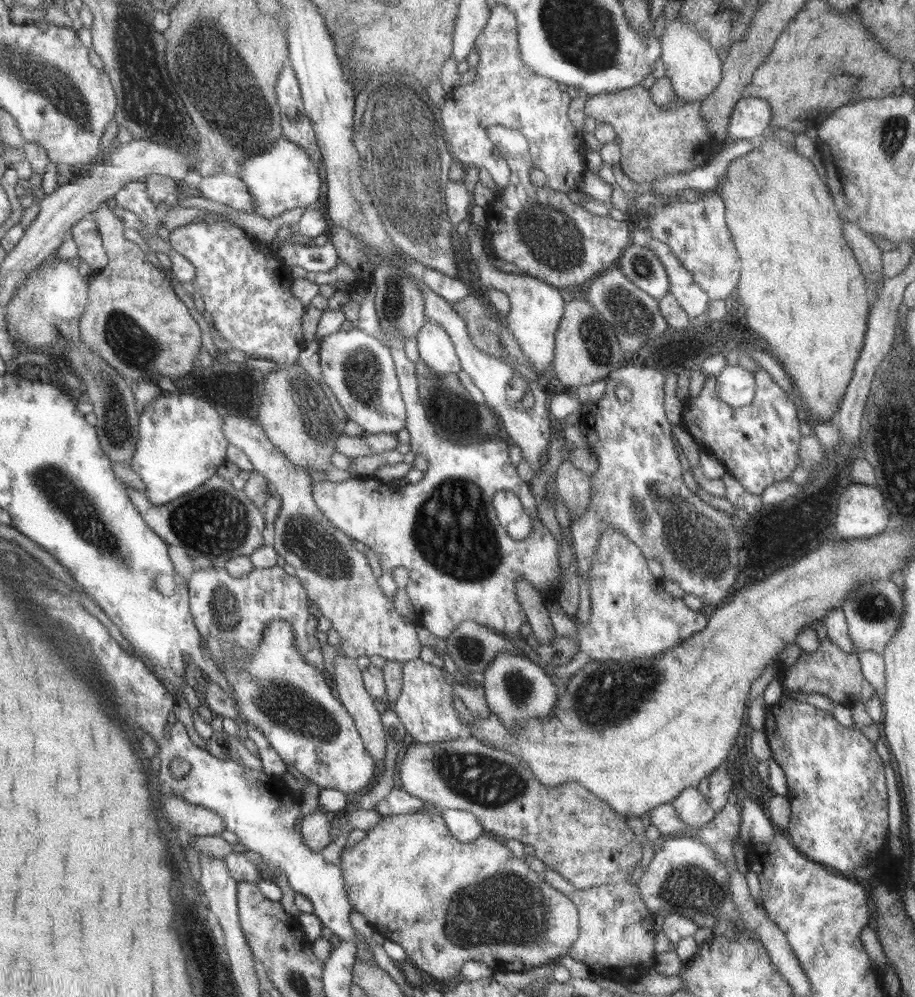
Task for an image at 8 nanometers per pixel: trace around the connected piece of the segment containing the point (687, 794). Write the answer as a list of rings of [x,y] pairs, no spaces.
[[[688,788],[679,795],[678,799],[671,803],[677,812],[678,818],[684,820],[689,828],[706,826],[717,813],[697,788]]]

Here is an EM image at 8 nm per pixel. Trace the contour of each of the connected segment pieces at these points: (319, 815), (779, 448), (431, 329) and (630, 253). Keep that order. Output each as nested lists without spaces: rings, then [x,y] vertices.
[[[321,808],[308,814],[300,823],[300,832],[303,832],[303,841],[307,847],[320,852],[331,843],[331,820],[335,815]]]
[[[758,368],[755,376],[755,397],[748,406],[734,408],[720,400],[715,384],[716,376],[709,377],[705,382],[700,394],[690,397],[685,404],[681,414],[682,424],[680,427],[694,439],[701,451],[713,455],[718,462],[726,468],[726,471],[734,476],[744,488],[744,491],[760,497],[771,484],[779,483],[790,478],[792,470],[800,464],[799,441],[802,438],[800,434],[800,422],[796,420],[796,414],[788,404],[788,394],[770,378],[770,374],[763,368]]]
[[[427,320],[416,337],[420,358],[436,374],[460,372],[461,364],[455,346],[437,322]]]
[[[633,244],[623,251],[619,269],[644,292],[659,301],[670,292],[670,278],[665,261],[662,252],[653,252]]]

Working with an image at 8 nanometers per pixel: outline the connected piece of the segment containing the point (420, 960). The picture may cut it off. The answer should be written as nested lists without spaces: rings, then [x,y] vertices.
[[[434,805],[428,808],[424,807],[420,812],[383,816],[374,828],[367,831],[361,841],[350,849],[343,850],[342,867],[343,875],[346,877],[347,896],[350,898],[350,904],[366,918],[368,925],[373,930],[377,930],[385,939],[400,944],[406,952],[407,960],[416,965],[421,972],[442,981],[450,981],[459,977],[463,971],[463,964],[470,960],[485,964],[492,972],[525,972],[547,965],[555,958],[568,955],[576,940],[579,939],[578,909],[571,897],[544,882],[532,868],[528,868],[524,859],[514,858],[514,854],[504,844],[500,844],[496,836],[484,832],[474,842],[460,841],[447,827],[442,812]]]

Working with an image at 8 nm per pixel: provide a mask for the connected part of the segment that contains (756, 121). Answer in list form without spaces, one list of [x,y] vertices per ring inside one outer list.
[[[753,97],[738,99],[729,118],[727,134],[733,140],[758,140],[764,130],[770,126],[772,118],[771,103],[767,100]]]

